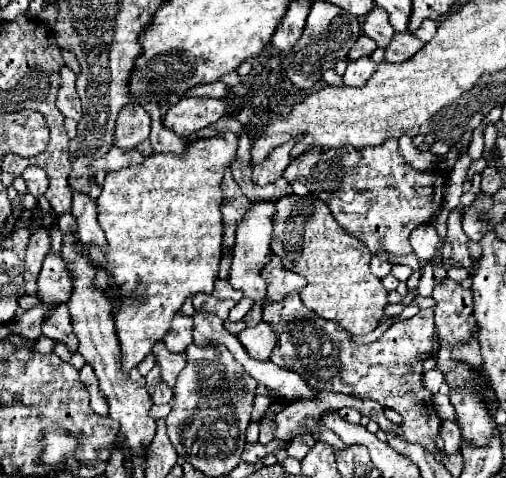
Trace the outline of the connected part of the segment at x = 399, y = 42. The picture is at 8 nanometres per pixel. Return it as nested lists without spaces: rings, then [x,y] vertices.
[[[398,33],[398,35],[394,35],[390,47],[386,49],[386,61],[390,61],[390,63],[404,63],[414,53],[418,53],[422,47],[424,47],[424,41],[416,39],[414,35]]]

